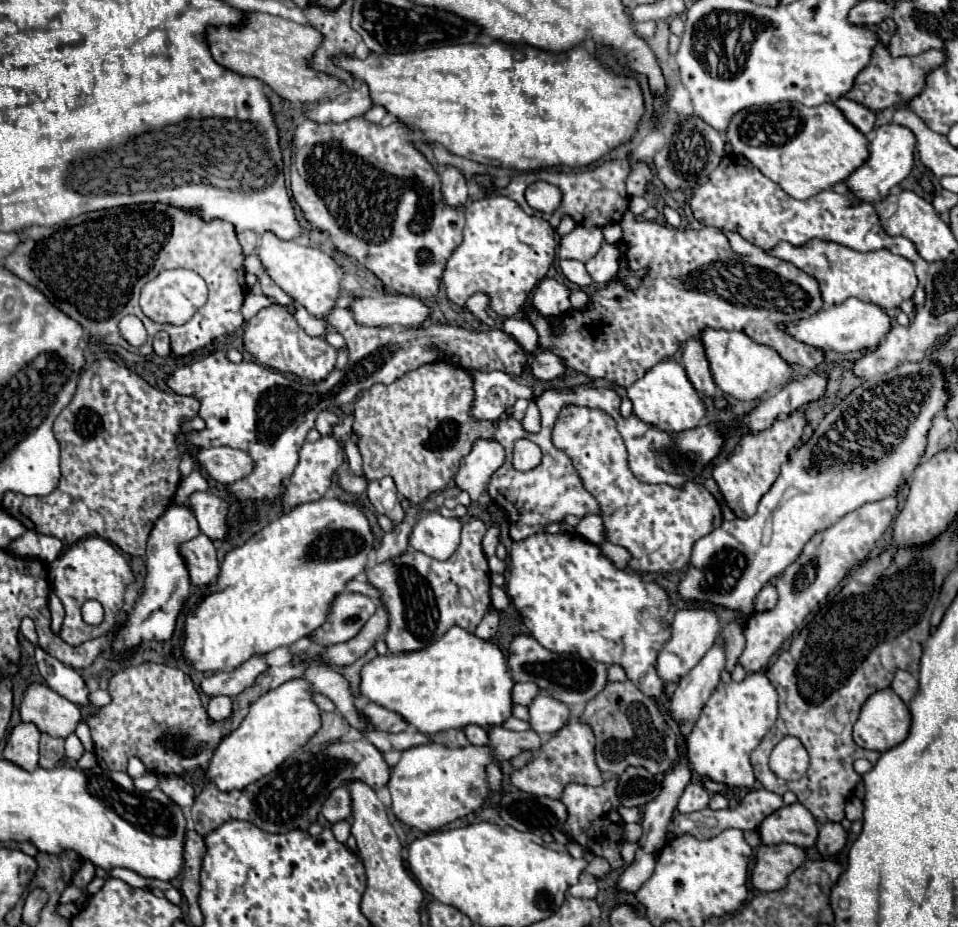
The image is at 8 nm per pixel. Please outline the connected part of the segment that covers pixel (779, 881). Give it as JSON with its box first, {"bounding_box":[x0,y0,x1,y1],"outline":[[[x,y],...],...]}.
{"bounding_box":[752,843,806,891],"outline":[[[780,843],[780,845],[760,845],[756,851],[756,865],[752,869],[752,885],[758,891],[780,891],[786,887],[788,883],[788,875],[792,871],[796,871],[796,867],[800,867],[806,861],[806,851],[796,847],[796,845],[788,845],[788,843]]]}

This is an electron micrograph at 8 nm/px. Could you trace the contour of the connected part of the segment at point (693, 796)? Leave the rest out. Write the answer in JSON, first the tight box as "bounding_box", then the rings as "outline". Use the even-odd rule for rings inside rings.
{"bounding_box":[678,785,710,813],"outline":[[[688,785],[684,789],[684,793],[680,795],[678,799],[678,811],[680,813],[694,813],[694,811],[702,811],[708,807],[708,801],[710,801],[710,795],[708,791],[702,787],[702,785]]]}

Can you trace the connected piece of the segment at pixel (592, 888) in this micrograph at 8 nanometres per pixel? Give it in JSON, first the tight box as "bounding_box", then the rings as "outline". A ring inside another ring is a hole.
{"bounding_box":[568,873,598,899],"outline":[[[582,873],[580,875],[580,881],[576,885],[572,885],[568,889],[568,893],[572,897],[580,897],[580,899],[594,899],[596,893],[598,893],[598,885],[596,885],[596,877],[588,875],[588,873]]]}

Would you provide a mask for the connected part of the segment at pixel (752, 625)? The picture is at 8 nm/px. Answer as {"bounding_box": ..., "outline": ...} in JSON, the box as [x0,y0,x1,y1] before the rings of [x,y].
{"bounding_box":[740,497,898,673],"outline":[[[886,497],[876,503],[866,503],[860,509],[844,515],[832,527],[818,531],[802,549],[800,557],[786,567],[786,571],[778,577],[776,589],[780,593],[780,601],[772,611],[754,613],[746,621],[746,649],[740,655],[740,663],[748,673],[762,671],[770,657],[782,647],[786,639],[802,625],[804,617],[862,561],[868,559],[876,541],[884,535],[884,531],[892,525],[898,509],[896,497]]]}

